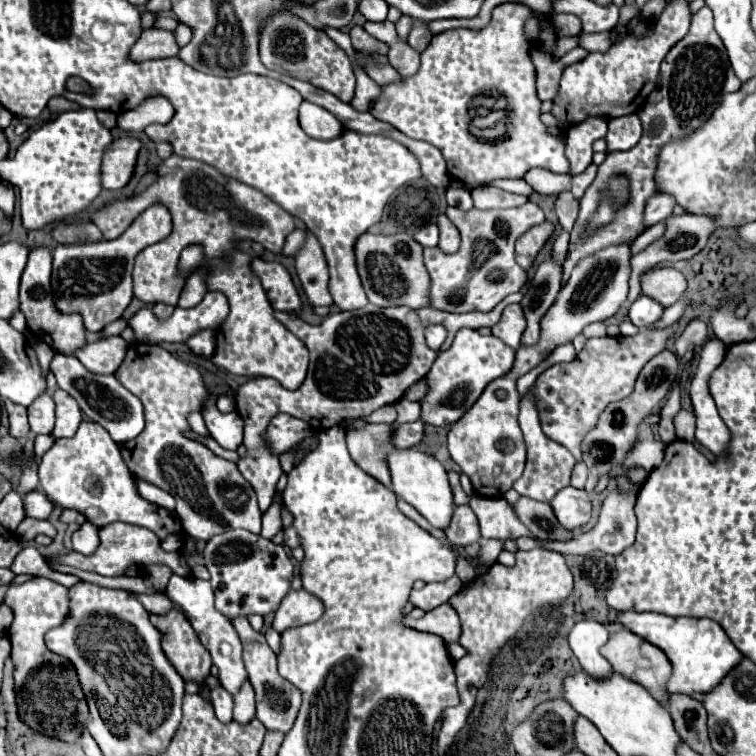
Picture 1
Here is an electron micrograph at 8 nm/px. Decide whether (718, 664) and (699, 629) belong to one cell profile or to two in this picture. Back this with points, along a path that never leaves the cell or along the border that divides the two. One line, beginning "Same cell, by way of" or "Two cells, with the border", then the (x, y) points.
Same cell, by way of (699, 652)

